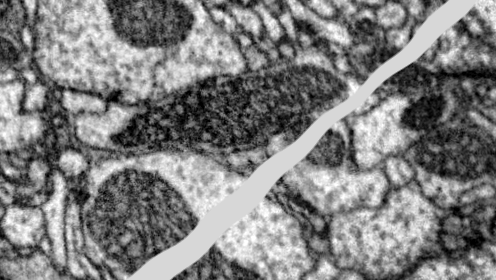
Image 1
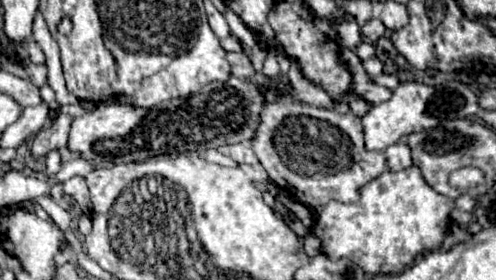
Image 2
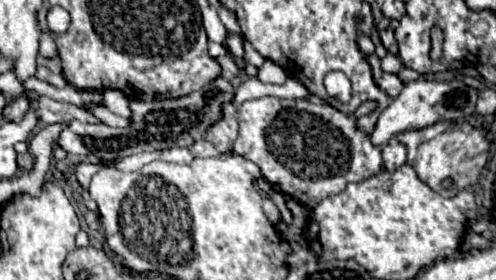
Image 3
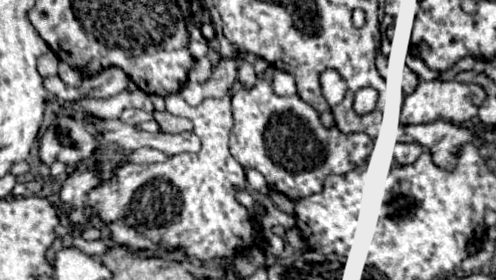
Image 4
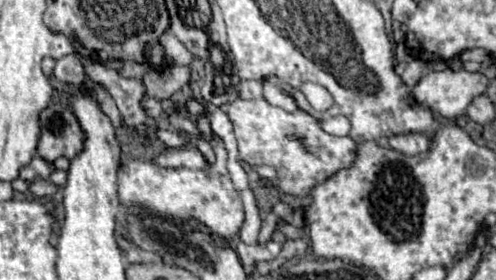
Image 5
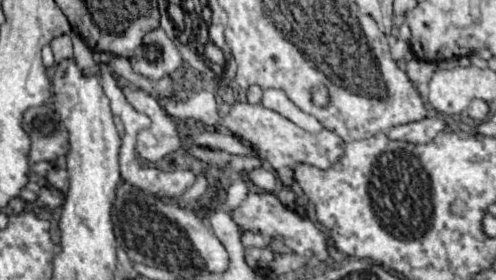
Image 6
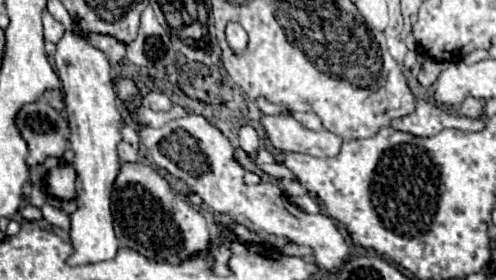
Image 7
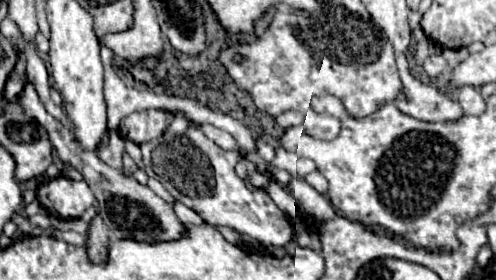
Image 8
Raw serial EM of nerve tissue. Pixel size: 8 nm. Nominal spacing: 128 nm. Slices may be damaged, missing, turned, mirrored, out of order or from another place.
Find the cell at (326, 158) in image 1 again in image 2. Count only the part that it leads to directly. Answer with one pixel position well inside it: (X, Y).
(311, 155)

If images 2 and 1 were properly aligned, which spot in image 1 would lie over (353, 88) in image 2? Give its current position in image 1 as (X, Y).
(347, 82)

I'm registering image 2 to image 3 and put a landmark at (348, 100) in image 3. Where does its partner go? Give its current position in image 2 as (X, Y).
(346, 101)

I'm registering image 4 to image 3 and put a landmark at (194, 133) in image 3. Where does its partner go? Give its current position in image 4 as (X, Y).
(195, 130)

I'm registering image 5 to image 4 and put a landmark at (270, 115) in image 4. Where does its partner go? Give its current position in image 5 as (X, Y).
(276, 120)

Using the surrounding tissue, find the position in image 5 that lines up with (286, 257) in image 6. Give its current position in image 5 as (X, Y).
(282, 253)

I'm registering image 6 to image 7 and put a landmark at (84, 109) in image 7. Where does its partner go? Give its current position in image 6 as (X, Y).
(77, 111)

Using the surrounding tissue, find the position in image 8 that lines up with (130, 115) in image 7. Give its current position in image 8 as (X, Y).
(127, 127)

